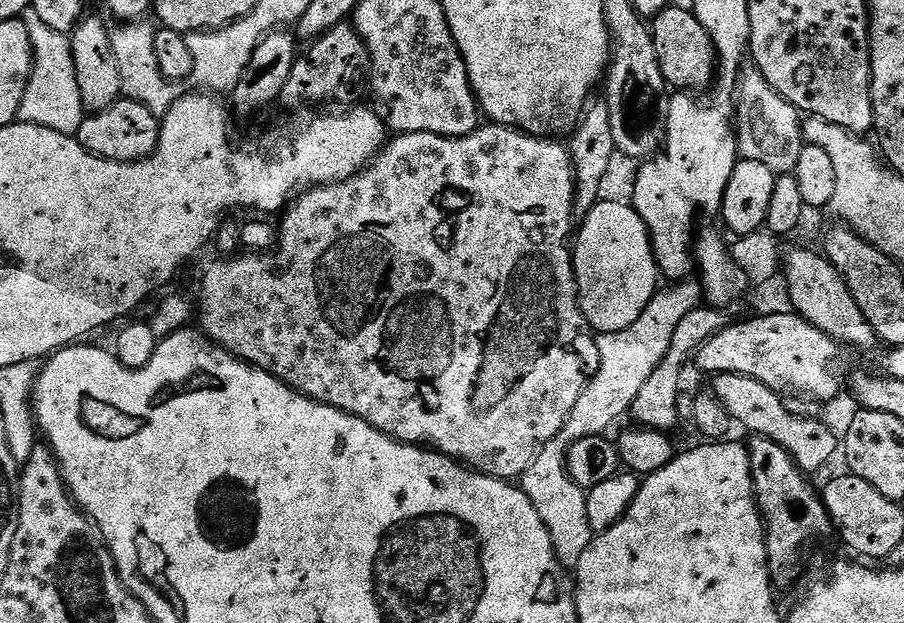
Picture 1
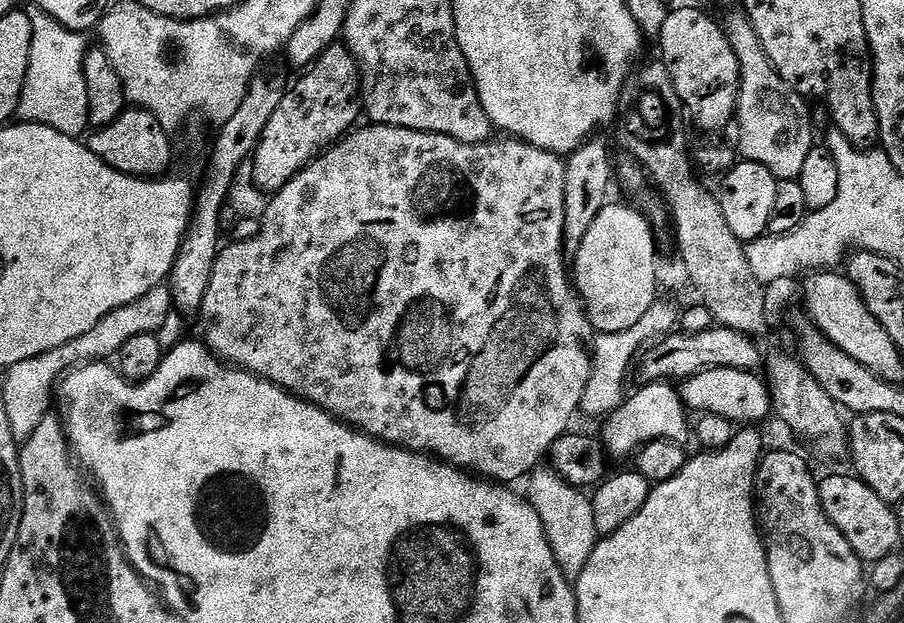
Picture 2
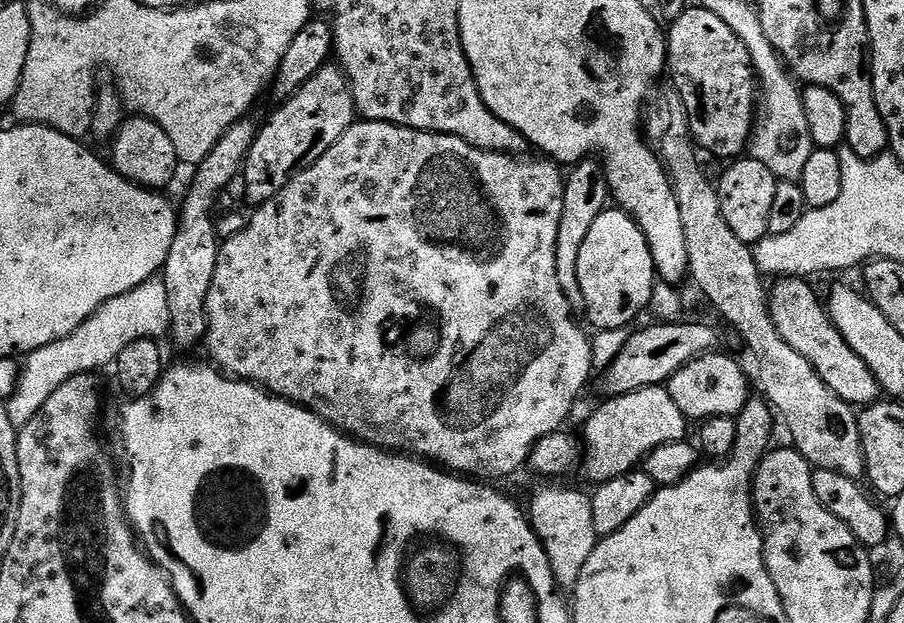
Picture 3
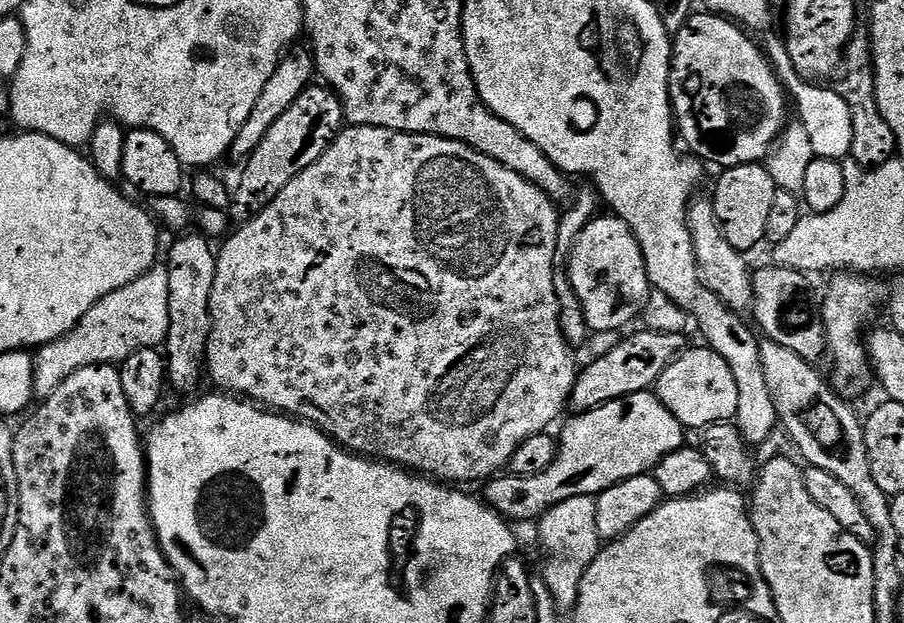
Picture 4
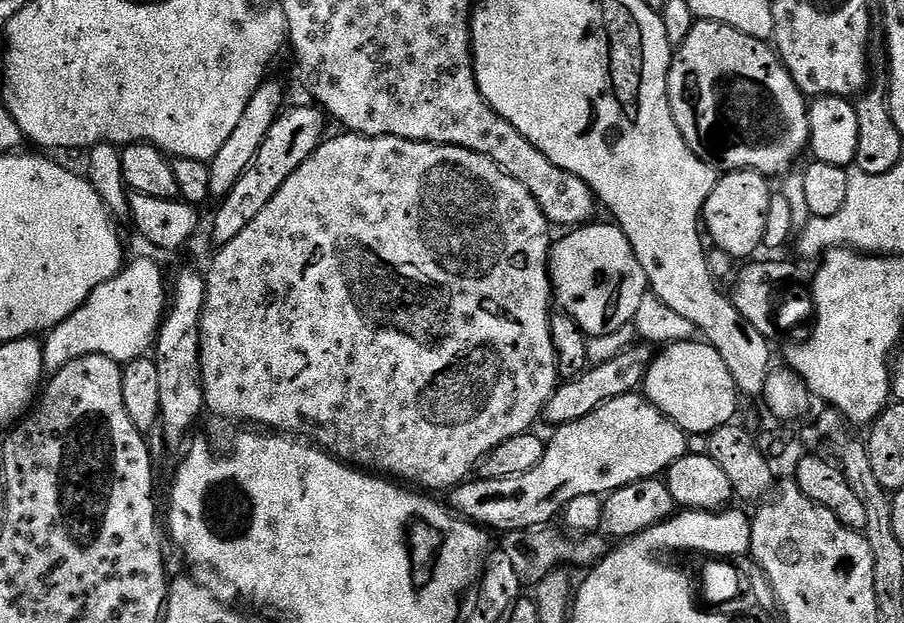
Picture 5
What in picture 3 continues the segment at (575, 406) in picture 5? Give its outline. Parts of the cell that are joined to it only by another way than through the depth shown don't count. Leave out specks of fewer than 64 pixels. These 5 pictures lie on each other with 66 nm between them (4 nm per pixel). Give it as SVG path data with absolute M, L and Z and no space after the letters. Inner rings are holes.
M652 322L641 332L633 331L626 346L614 358L609 368L603 369L604 396L611 398L622 394L634 394L634 390L667 385L668 379L682 366L700 356L707 356L721 347L720 336L708 324L684 324L685 322Z

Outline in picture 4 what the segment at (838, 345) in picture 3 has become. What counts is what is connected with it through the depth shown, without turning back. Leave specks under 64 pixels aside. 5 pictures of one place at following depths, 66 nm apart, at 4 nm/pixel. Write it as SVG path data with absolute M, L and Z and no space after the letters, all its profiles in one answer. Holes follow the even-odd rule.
M769 263L769 268L756 268L752 273L752 307L750 309L751 319L756 319L755 327L767 339L778 342L778 346L786 346L786 350L794 350L802 359L809 362L825 359L828 347L828 338L824 331L823 323L804 324L801 328L792 328L788 321L788 307L804 292L805 273L789 268L781 268L779 264Z

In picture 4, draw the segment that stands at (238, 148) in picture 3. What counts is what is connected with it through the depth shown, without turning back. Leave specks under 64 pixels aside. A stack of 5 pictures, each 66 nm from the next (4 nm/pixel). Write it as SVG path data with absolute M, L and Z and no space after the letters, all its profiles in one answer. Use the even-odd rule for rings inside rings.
M180 234L175 237L168 252L166 267L170 274L170 330L166 334L162 351L168 365L167 383L180 392L195 393L200 375L206 372L208 339L212 329L210 294L214 290L217 253L209 238L203 234Z

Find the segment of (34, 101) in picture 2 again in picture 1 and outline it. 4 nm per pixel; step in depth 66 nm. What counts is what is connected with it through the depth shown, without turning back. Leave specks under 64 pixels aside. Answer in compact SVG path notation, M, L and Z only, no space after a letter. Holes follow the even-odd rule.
M31 10L25 12L22 19L28 27L32 43L32 73L26 86L26 94L22 98L19 119L25 124L46 126L67 136L75 136L86 113L82 106L82 94L78 90L78 78L74 74L71 39L50 29Z

